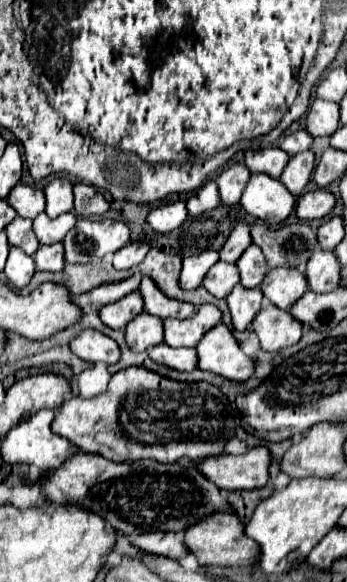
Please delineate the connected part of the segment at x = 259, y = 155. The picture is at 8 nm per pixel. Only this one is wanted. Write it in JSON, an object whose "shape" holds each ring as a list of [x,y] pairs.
{"shape":[[[264,148],[264,150],[254,150],[254,152],[248,150],[244,158],[252,174],[266,172],[272,178],[278,178],[290,160],[288,152],[284,152],[282,148]]]}

